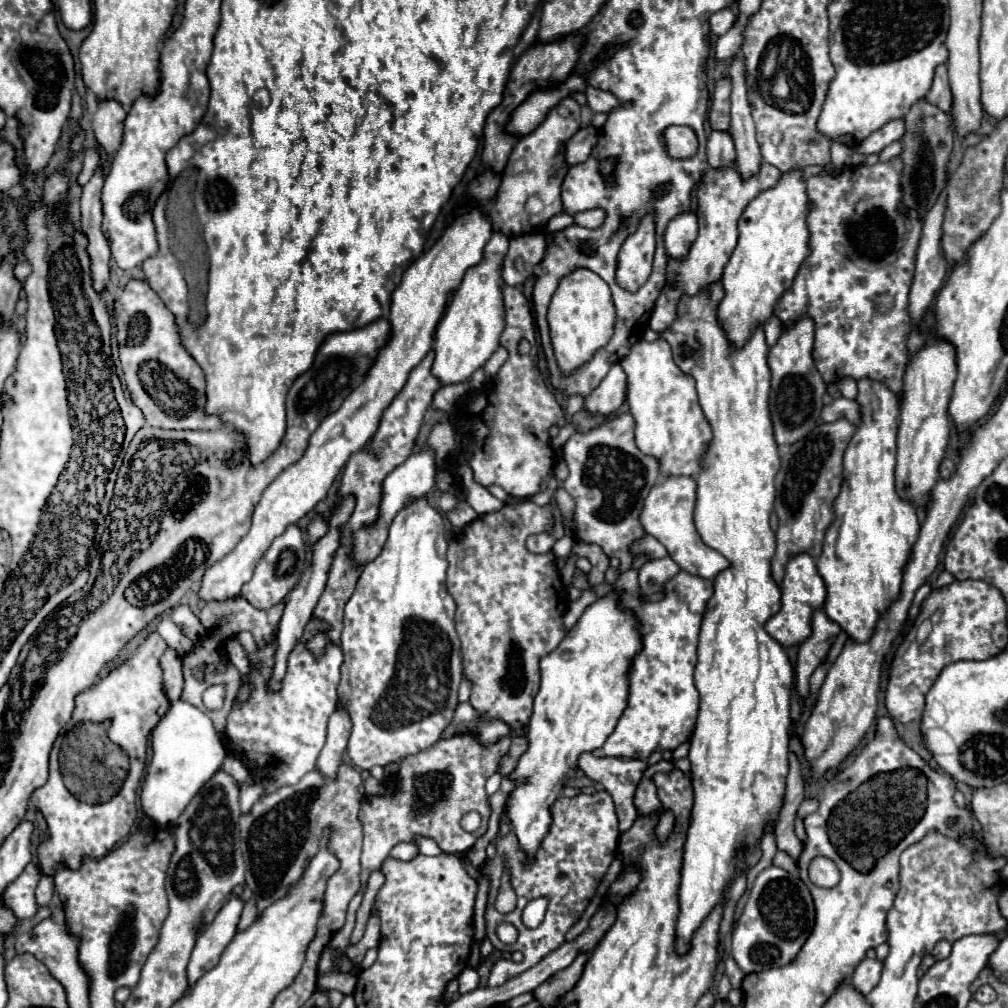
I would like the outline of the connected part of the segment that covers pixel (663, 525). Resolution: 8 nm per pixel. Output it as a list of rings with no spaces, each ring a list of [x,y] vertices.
[[[670,476],[656,484],[648,498],[644,500],[644,510],[640,514],[640,522],[646,534],[654,536],[670,554],[670,558],[688,574],[714,580],[716,572],[724,572],[728,568],[728,560],[720,556],[720,552],[708,548],[694,526],[694,504],[696,504],[696,482],[688,476]]]

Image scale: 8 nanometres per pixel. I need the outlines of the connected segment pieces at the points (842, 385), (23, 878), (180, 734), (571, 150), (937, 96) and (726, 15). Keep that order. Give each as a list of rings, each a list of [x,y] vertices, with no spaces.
[[[842,378],[838,382],[838,388],[844,398],[854,398],[856,396],[856,380],[854,378]]]
[[[30,862],[24,872],[6,888],[4,892],[4,902],[8,908],[14,910],[16,918],[18,920],[26,920],[26,918],[32,918],[38,910],[38,904],[36,904],[36,886],[40,882],[42,874],[38,870],[38,866],[34,862]]]
[[[182,700],[172,702],[152,730],[152,760],[140,792],[142,814],[160,828],[174,826],[196,792],[222,768],[224,758],[224,742],[216,734],[208,714]]]
[[[592,126],[580,128],[572,136],[572,140],[568,140],[568,144],[566,144],[566,162],[568,162],[568,166],[582,164],[590,156],[590,150],[592,150],[594,144],[596,144],[596,130]]]
[[[940,64],[934,72],[934,82],[930,92],[926,94],[926,100],[936,104],[940,110],[950,112],[952,106],[952,92],[950,92],[950,84],[948,84],[948,70],[946,64]]]
[[[724,8],[724,10],[716,12],[716,14],[712,14],[712,18],[710,18],[710,28],[712,28],[714,34],[720,36],[720,34],[728,32],[728,28],[734,24],[734,20],[736,20],[736,16],[732,14],[732,10],[730,10],[730,8]]]

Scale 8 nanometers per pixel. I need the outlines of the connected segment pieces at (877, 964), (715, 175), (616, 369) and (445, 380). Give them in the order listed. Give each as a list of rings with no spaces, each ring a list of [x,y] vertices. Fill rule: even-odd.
[[[864,958],[854,974],[852,974],[852,984],[862,992],[868,994],[878,982],[880,982],[880,972],[882,972],[882,962],[876,958]]]
[[[762,164],[760,172],[748,180],[742,180],[736,172],[736,168],[718,168],[718,170],[708,170],[702,180],[700,180],[700,188],[698,188],[698,222],[700,222],[700,232],[698,238],[694,240],[688,256],[680,258],[680,260],[670,260],[668,262],[668,272],[666,272],[666,286],[662,288],[652,316],[648,320],[648,326],[662,334],[664,330],[668,330],[676,320],[678,320],[678,304],[682,300],[682,296],[696,296],[700,292],[704,292],[706,288],[710,288],[714,282],[720,282],[724,266],[730,260],[730,254],[736,248],[736,238],[738,238],[738,230],[736,230],[736,222],[740,218],[740,214],[744,212],[746,204],[756,198],[760,192],[772,188],[780,178],[780,170],[770,166],[770,164]]]
[[[614,364],[608,376],[590,396],[584,398],[584,410],[592,416],[610,416],[626,400],[626,374],[620,364]]]
[[[494,232],[484,248],[484,258],[480,264],[468,268],[460,288],[454,292],[442,320],[434,332],[434,364],[432,376],[440,386],[468,382],[470,376],[486,364],[486,360],[496,352],[498,338],[504,328],[504,304],[502,304],[502,280],[500,266],[508,252],[508,238],[502,232]]]

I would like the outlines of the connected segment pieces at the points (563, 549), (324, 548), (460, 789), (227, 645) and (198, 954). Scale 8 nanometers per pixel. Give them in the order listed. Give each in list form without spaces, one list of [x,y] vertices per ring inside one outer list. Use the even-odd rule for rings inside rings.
[[[565,535],[555,542],[552,552],[556,554],[556,558],[568,558],[568,556],[570,556],[573,544],[573,538]]]
[[[346,498],[342,500],[340,504],[336,504],[336,508],[332,510],[332,518],[330,518],[330,532],[320,538],[314,546],[312,546],[312,560],[310,560],[310,566],[306,570],[306,574],[302,576],[300,584],[288,594],[288,604],[284,608],[284,614],[280,618],[280,624],[278,624],[278,634],[276,634],[276,654],[274,654],[274,666],[272,666],[272,676],[268,678],[268,688],[272,688],[272,692],[276,692],[276,688],[280,688],[282,684],[282,676],[286,672],[286,666],[288,666],[288,656],[292,652],[292,648],[300,642],[300,636],[304,634],[304,624],[308,624],[308,620],[312,618],[312,610],[326,586],[326,578],[328,578],[328,566],[332,562],[332,556],[340,544],[340,526],[348,520],[350,512],[354,508],[354,498]]]
[[[462,732],[450,738],[440,738],[432,748],[418,752],[416,756],[406,756],[400,762],[400,772],[392,776],[388,782],[388,794],[382,796],[366,796],[364,804],[360,804],[360,824],[364,828],[364,848],[362,848],[362,888],[352,898],[348,906],[348,916],[344,928],[332,936],[328,948],[332,952],[340,952],[344,956],[344,948],[350,944],[350,934],[354,930],[356,910],[362,902],[362,894],[366,890],[366,880],[370,872],[380,870],[384,858],[390,854],[392,846],[398,842],[410,842],[414,834],[422,834],[434,838],[444,852],[466,852],[474,846],[474,842],[486,832],[490,808],[488,808],[488,794],[484,784],[488,776],[492,776],[498,768],[500,758],[510,748],[510,736],[500,738],[496,744],[484,746],[478,738],[470,732]],[[466,812],[480,812],[482,824],[476,832],[468,834],[460,826],[460,818]]]
[[[230,638],[224,642],[224,652],[228,656],[228,660],[244,674],[248,676],[248,670],[250,670],[250,660],[248,660],[248,654],[246,650],[242,648],[242,644],[236,640],[236,638]]]
[[[232,894],[232,898],[222,906],[212,924],[206,926],[204,934],[198,936],[196,946],[192,950],[192,958],[188,964],[188,984],[196,984],[196,980],[220,960],[220,952],[228,946],[228,940],[236,936],[236,926],[244,902]]]

